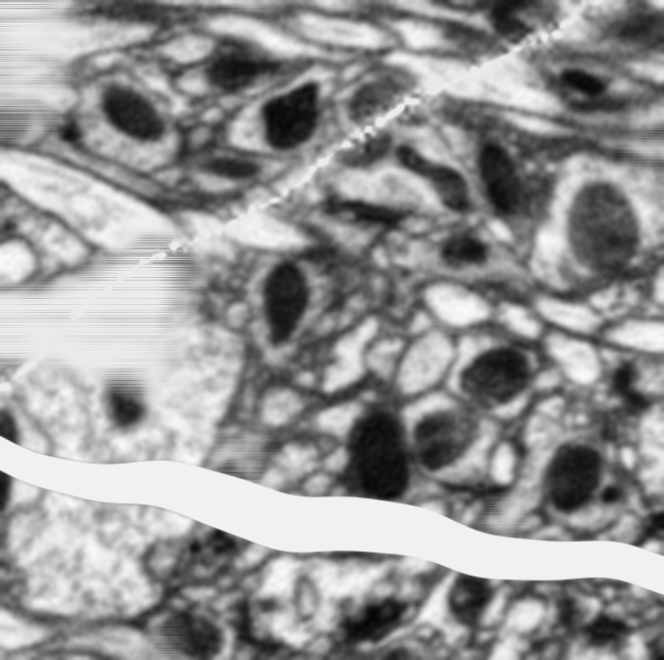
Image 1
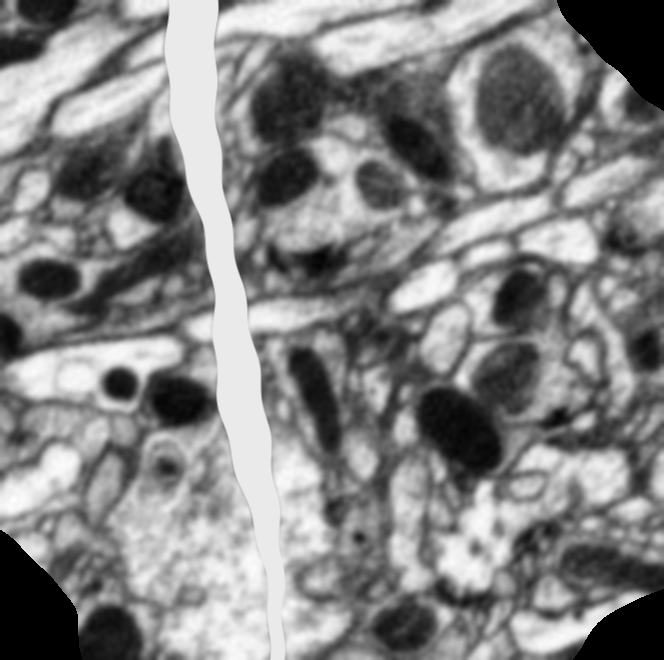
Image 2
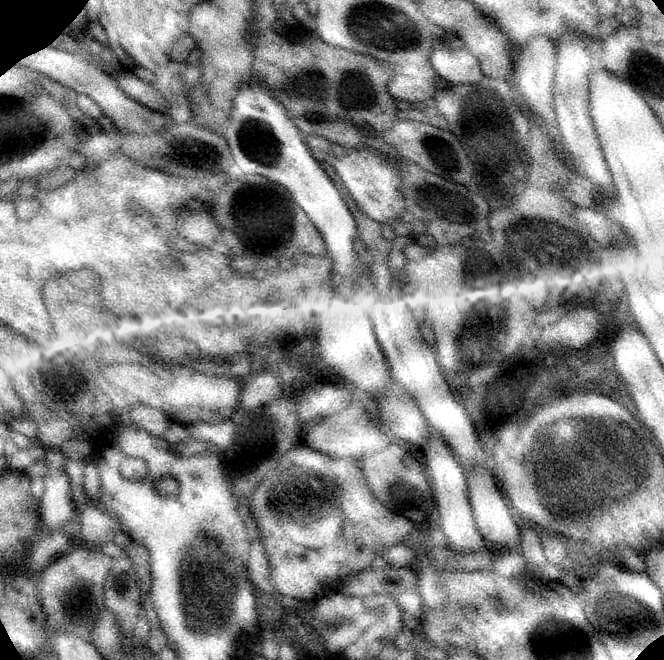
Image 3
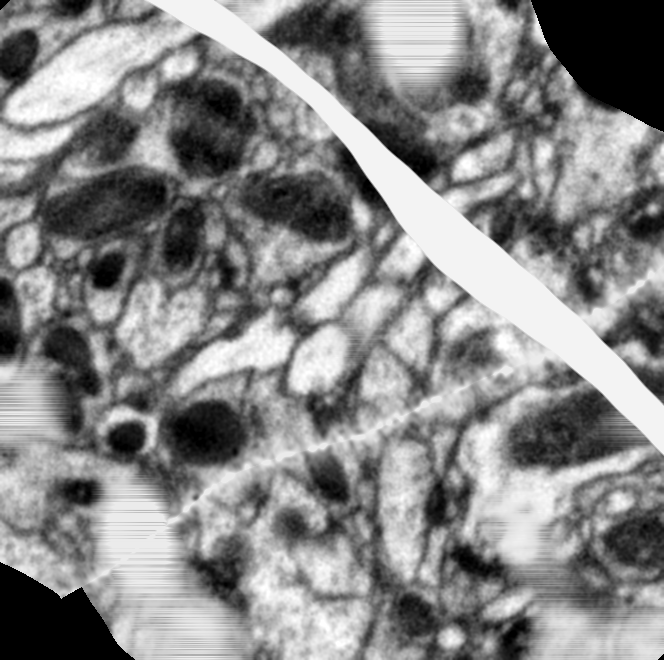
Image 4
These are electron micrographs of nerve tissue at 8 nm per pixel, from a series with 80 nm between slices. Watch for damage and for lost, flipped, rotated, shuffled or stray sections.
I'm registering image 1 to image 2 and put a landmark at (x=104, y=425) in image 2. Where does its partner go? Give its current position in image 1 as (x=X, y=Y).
(x=78, y=253)

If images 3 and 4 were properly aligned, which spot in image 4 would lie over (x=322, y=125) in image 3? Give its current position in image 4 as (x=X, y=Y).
(x=100, y=376)

